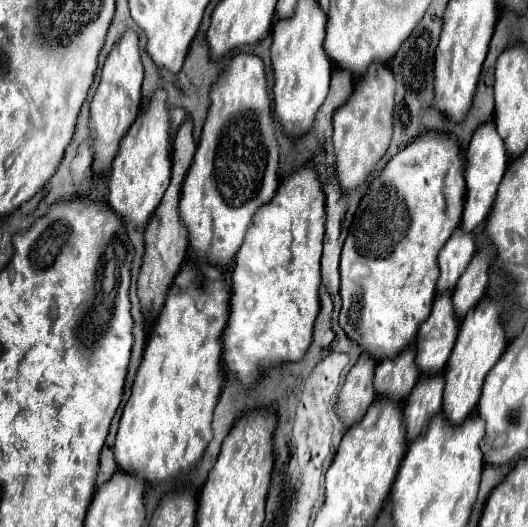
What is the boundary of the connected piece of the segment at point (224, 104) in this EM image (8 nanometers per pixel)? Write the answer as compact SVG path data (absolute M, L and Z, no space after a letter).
M240 53L210 89L210 107L202 135L182 185L180 217L190 233L190 247L212 265L234 261L252 215L278 189L278 143L260 57Z

